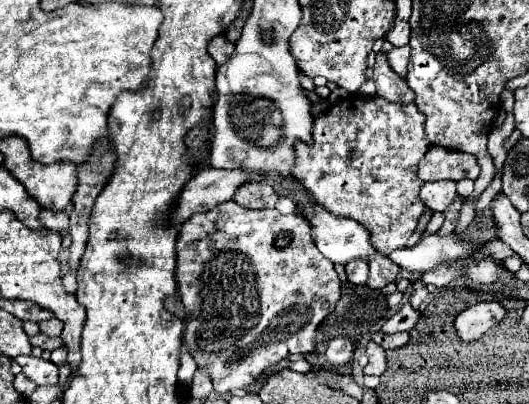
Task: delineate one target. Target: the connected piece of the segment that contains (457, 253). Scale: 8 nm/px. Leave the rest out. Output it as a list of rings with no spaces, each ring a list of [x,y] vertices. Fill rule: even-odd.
[[[435,233],[435,235],[423,237],[413,249],[403,247],[403,249],[393,251],[391,261],[407,271],[425,273],[439,265],[461,263],[461,259],[473,253],[475,249],[479,249],[479,241],[475,241],[471,247],[469,241],[463,241],[455,233],[449,237],[441,237]]]

